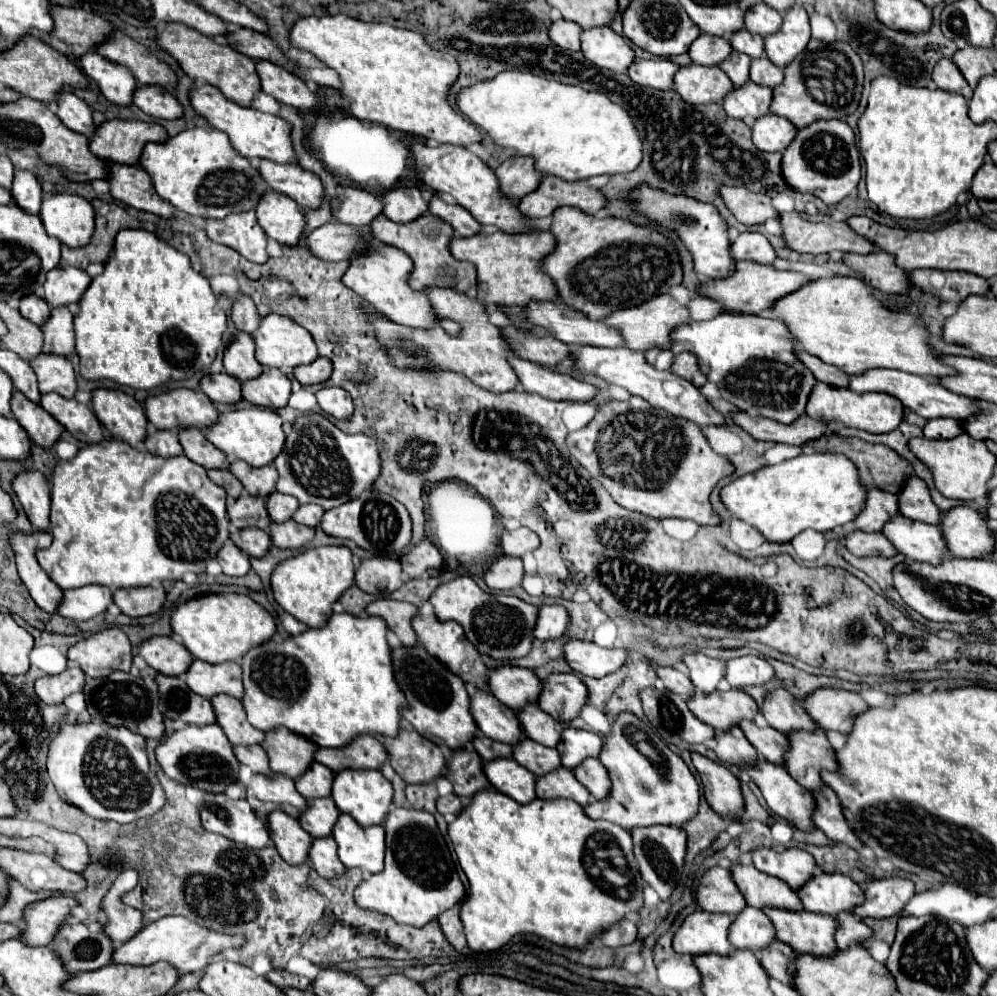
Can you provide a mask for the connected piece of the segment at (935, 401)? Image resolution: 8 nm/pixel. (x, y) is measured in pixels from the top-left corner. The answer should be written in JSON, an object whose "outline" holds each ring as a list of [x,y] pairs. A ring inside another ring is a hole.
{"outline":[[[872,369],[864,375],[852,375],[850,377],[850,389],[856,393],[868,393],[868,391],[882,391],[898,397],[904,407],[912,409],[924,419],[938,419],[938,417],[952,417],[956,421],[964,421],[972,415],[980,413],[980,407],[974,399],[956,395],[948,391],[944,385],[940,385],[936,379],[920,377],[914,373],[904,373],[904,371],[894,371],[894,369]]]}

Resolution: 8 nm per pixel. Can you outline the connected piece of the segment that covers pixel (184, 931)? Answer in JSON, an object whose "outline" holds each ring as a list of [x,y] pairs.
{"outline":[[[166,917],[158,919],[150,925],[146,925],[136,937],[126,941],[114,951],[114,963],[130,963],[130,965],[148,965],[156,961],[168,961],[178,967],[178,971],[184,973],[196,973],[202,971],[216,955],[220,955],[228,947],[242,947],[246,945],[244,935],[226,935],[216,933],[206,927],[200,927],[198,923],[192,923],[184,917]]]}

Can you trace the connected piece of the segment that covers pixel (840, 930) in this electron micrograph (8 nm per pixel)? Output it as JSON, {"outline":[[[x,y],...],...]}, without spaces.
{"outline":[[[840,913],[836,917],[836,945],[838,949],[846,949],[850,943],[860,943],[864,941],[866,937],[872,935],[872,929],[866,927],[856,915],[852,913]]]}

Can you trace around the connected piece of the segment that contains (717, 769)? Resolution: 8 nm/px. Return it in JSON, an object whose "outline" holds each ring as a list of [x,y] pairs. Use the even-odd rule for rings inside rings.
{"outline":[[[692,753],[692,763],[700,773],[704,797],[710,807],[722,817],[738,817],[744,811],[742,791],[732,771],[720,763],[714,763],[698,753]]]}

